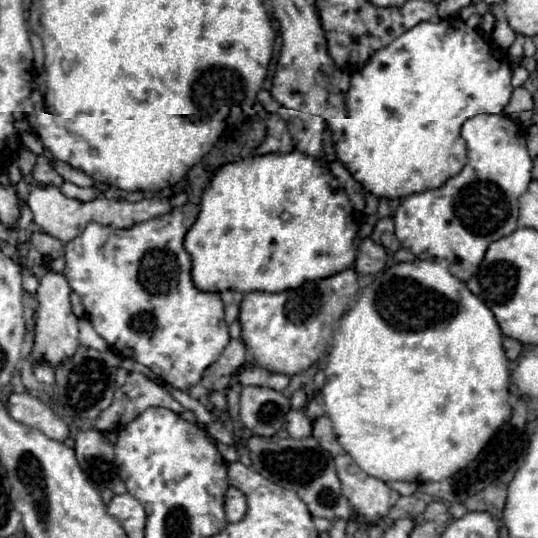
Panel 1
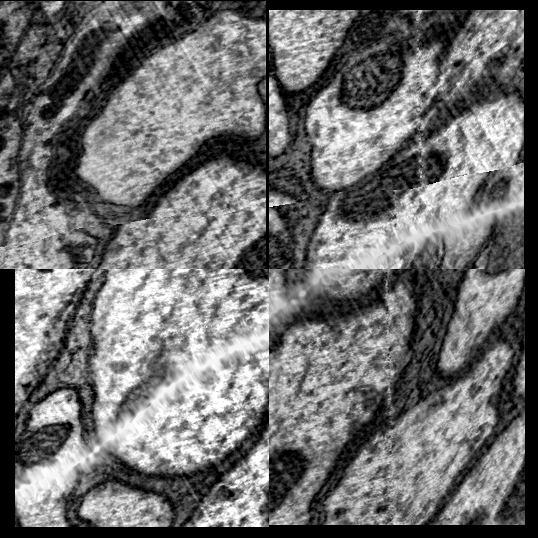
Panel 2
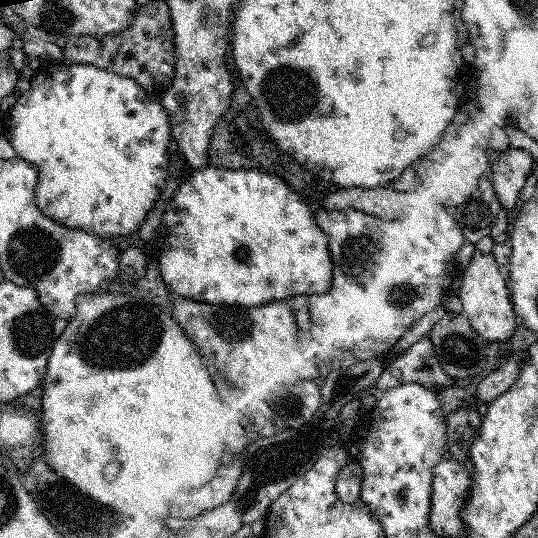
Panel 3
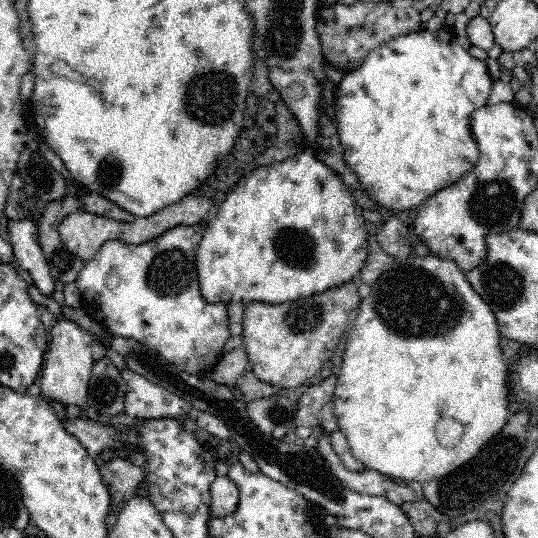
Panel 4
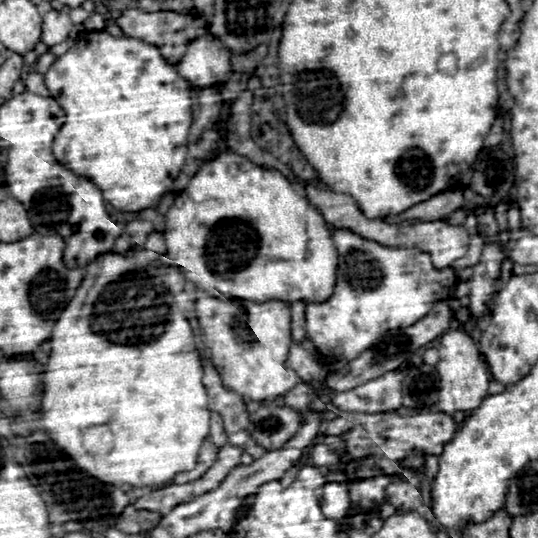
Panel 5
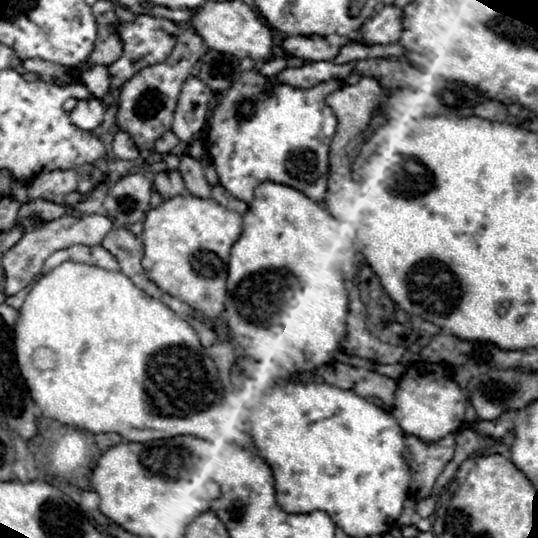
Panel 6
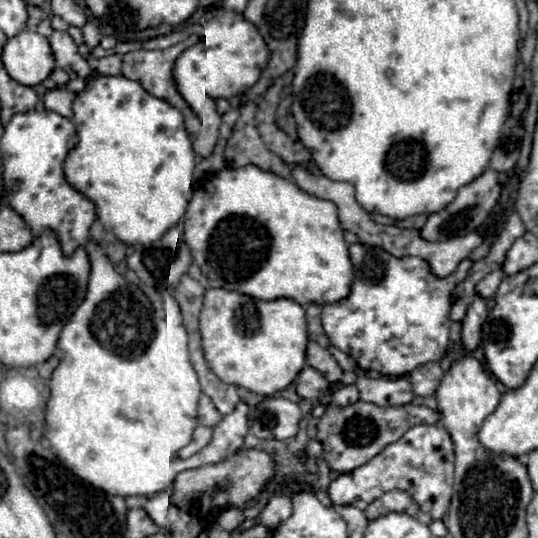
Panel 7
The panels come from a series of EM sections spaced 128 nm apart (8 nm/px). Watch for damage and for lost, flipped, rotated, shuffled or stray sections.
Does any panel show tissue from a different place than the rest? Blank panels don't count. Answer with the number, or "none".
2

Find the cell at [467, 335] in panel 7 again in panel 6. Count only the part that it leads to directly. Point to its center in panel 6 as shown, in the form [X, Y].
[308, 48]

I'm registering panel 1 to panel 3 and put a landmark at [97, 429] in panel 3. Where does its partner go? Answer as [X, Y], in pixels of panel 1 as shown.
[449, 389]

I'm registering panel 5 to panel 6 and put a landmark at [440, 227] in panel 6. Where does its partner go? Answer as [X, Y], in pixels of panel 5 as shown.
[375, 122]

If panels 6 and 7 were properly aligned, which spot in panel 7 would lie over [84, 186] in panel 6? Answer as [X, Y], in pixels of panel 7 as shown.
[266, 457]

